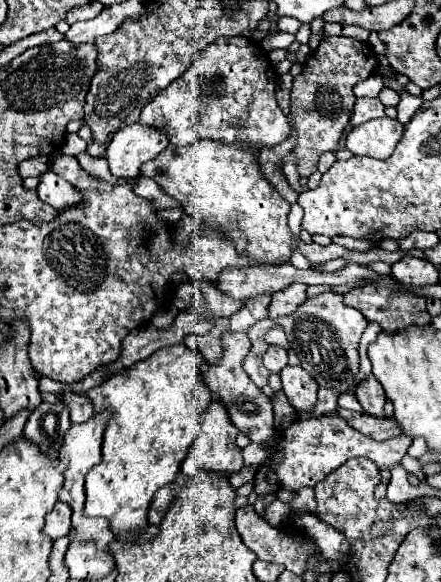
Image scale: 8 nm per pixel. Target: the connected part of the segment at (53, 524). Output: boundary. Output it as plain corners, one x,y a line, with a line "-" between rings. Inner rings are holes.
57,502
57,506
53,508
53,514
49,514
47,524
43,528
45,536
49,536
51,540
67,536
71,530
71,514
73,514
73,510
69,504

